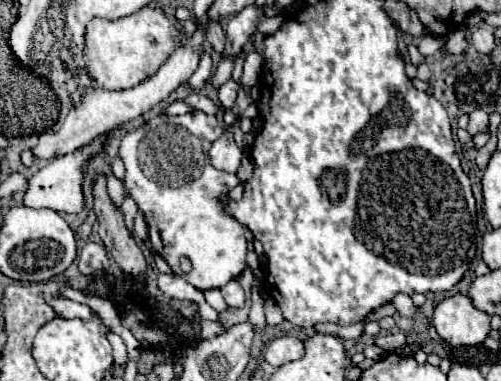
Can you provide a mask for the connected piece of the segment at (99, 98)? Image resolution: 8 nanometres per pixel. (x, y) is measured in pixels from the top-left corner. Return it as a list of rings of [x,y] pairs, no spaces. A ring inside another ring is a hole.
[[[195,32],[193,38],[187,40],[185,46],[177,48],[167,58],[167,62],[151,78],[147,78],[145,82],[141,82],[141,84],[137,84],[137,86],[133,86],[129,90],[109,92],[109,90],[103,90],[103,88],[93,88],[89,84],[88,74],[84,70],[77,70],[78,79],[81,88],[83,88],[83,100],[69,110],[69,116],[67,116],[67,120],[65,120],[65,124],[61,126],[59,132],[49,132],[49,134],[41,136],[41,142],[31,150],[33,156],[39,158],[39,160],[51,160],[51,158],[57,158],[57,156],[71,154],[77,148],[81,148],[81,146],[89,144],[91,140],[95,140],[99,134],[109,132],[115,126],[119,126],[119,124],[123,124],[127,120],[133,120],[133,118],[141,116],[143,112],[147,112],[149,108],[153,108],[155,104],[163,102],[175,88],[185,84],[191,78],[191,74],[195,72],[195,68],[199,64],[199,54],[201,54],[199,46],[201,46],[203,40],[205,40],[205,34]]]

